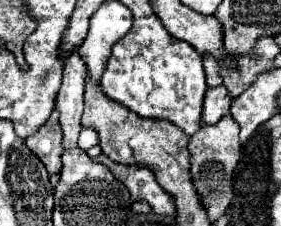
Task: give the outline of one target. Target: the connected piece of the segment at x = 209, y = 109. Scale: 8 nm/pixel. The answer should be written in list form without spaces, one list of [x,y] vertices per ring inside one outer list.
[[[223,85],[209,87],[205,91],[205,99],[203,99],[201,121],[203,123],[217,123],[221,117],[225,117],[225,113],[229,113],[231,103],[233,103],[233,99],[229,97],[229,93]]]

